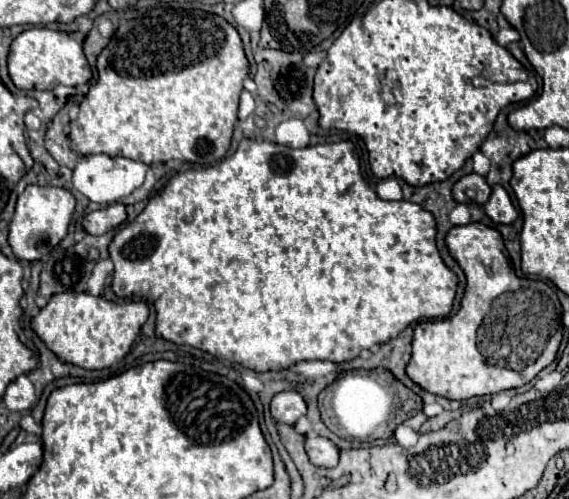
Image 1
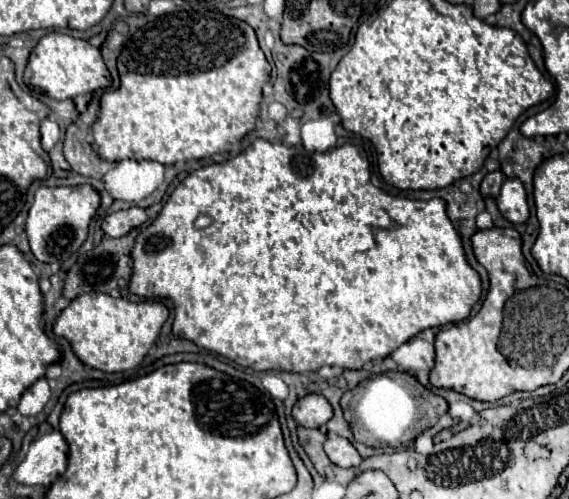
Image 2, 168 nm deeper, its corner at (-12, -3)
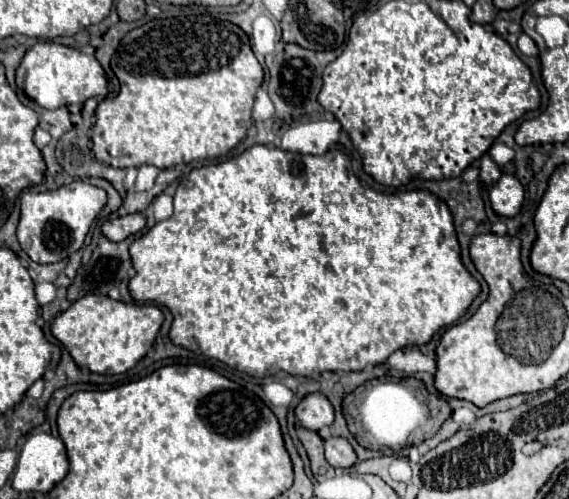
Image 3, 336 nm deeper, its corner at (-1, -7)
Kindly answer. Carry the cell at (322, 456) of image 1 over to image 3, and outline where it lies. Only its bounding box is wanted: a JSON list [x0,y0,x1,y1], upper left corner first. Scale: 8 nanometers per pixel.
[325,437,357,469]

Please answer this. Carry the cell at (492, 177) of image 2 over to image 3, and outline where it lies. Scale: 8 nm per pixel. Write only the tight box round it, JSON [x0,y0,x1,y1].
[479,155,501,187]

